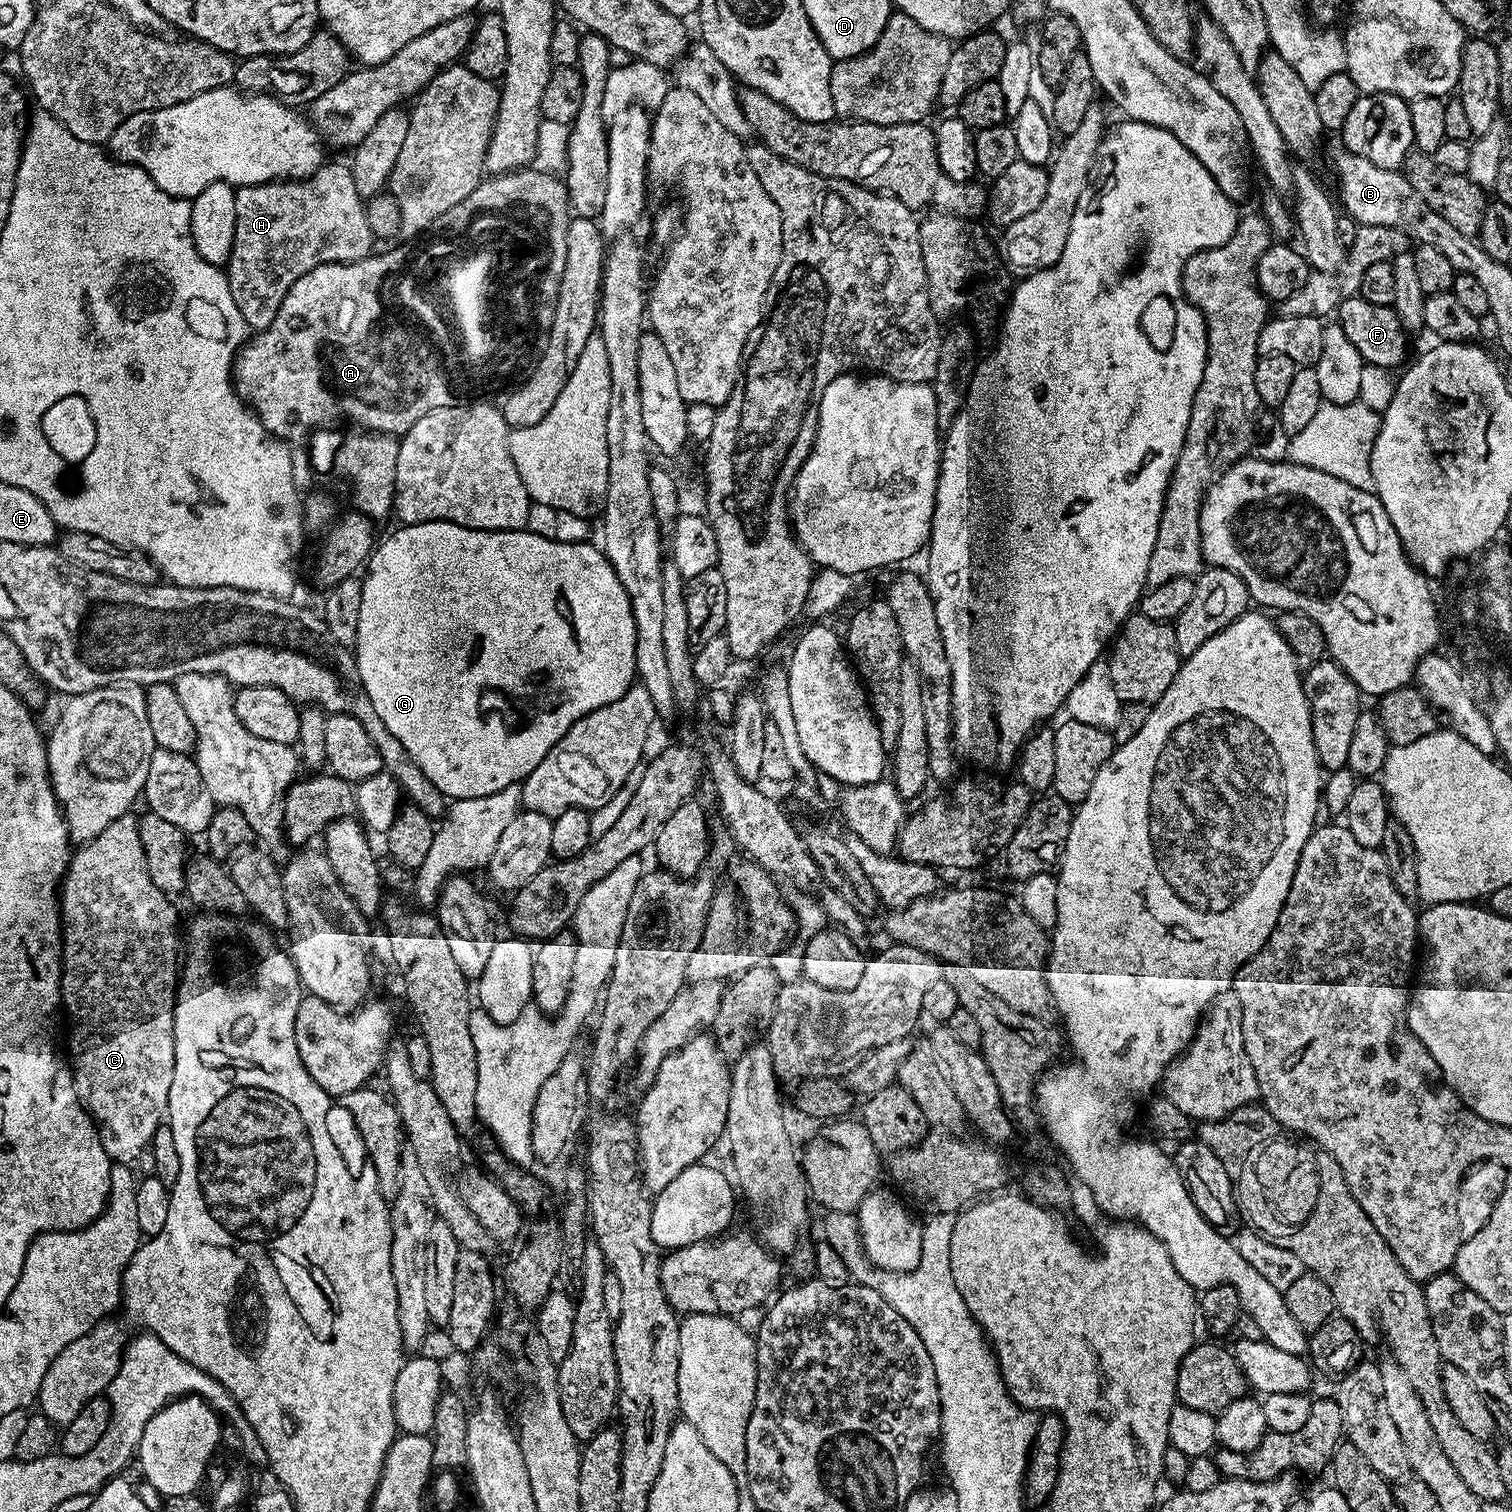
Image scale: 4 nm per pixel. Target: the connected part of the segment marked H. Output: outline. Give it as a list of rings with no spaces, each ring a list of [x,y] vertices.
[[[325,162],[321,164],[317,172],[305,176],[303,180],[274,180],[271,184],[245,184],[236,188],[236,197],[234,198],[234,214],[236,215],[234,246],[230,250],[226,275],[230,286],[230,294],[234,294],[234,302],[242,314],[242,318],[248,323],[249,329],[268,328],[270,322],[274,322],[290,286],[294,286],[294,282],[298,282],[298,278],[302,278],[302,274],[310,274],[310,270],[314,270],[323,264],[349,264],[350,262],[358,262],[370,255],[373,251],[372,224],[368,221],[368,212],[364,209],[364,204],[365,201],[358,194],[358,186],[354,186],[352,169],[347,163],[331,164],[331,162]]]

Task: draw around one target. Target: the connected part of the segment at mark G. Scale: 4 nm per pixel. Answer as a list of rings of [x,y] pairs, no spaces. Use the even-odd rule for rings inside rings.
[[[445,520],[406,524],[397,529],[393,536],[388,536],[381,544],[379,541],[375,545],[372,555],[366,561],[366,571],[362,576],[362,602],[354,655],[358,674],[362,678],[362,686],[366,686],[366,694],[370,694],[370,702],[374,705],[378,718],[382,718],[382,722],[386,722],[386,730],[390,730],[390,734],[394,734],[394,738],[398,738],[398,742],[402,742],[402,746],[406,746],[406,754],[410,754],[410,758],[414,758],[418,770],[422,770],[422,774],[426,774],[426,778],[430,778],[430,782],[434,782],[434,786],[438,786],[438,790],[449,801],[482,798],[486,794],[498,794],[498,790],[506,790],[506,786],[511,784],[520,784],[531,774],[534,766],[538,766],[538,762],[542,762],[542,758],[546,758],[546,754],[550,754],[553,746],[564,737],[566,730],[570,730],[570,726],[574,726],[574,722],[578,722],[578,718],[582,718],[602,706],[610,706],[610,702],[618,702],[618,698],[622,698],[622,694],[626,694],[626,690],[632,688],[637,679],[634,614],[631,613],[631,602],[627,598],[622,582],[619,581],[618,574],[615,573],[614,566],[596,544],[595,546],[592,544],[567,544],[564,540],[551,540],[548,536],[539,536],[538,533],[532,532],[533,530],[487,532],[477,528],[458,526]]]

